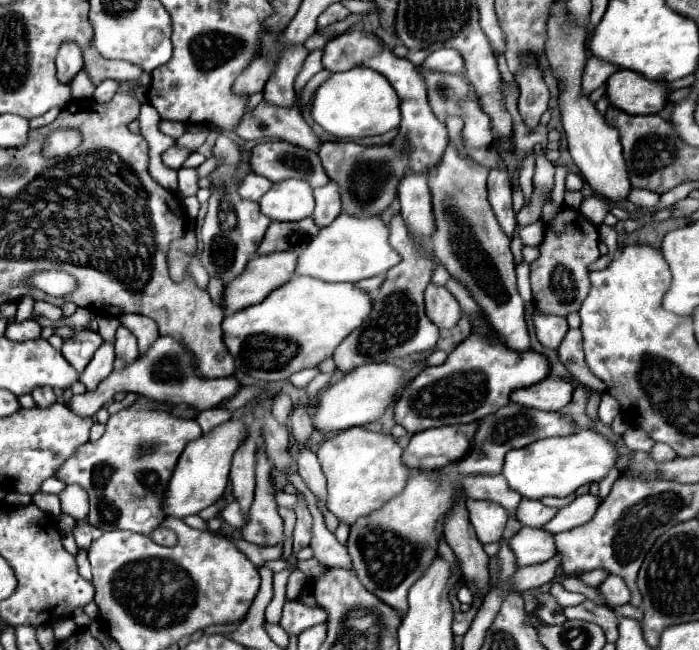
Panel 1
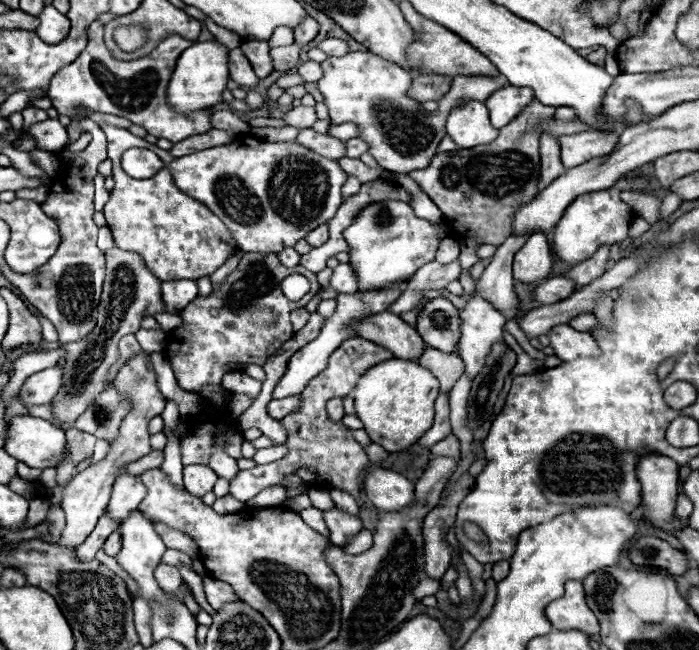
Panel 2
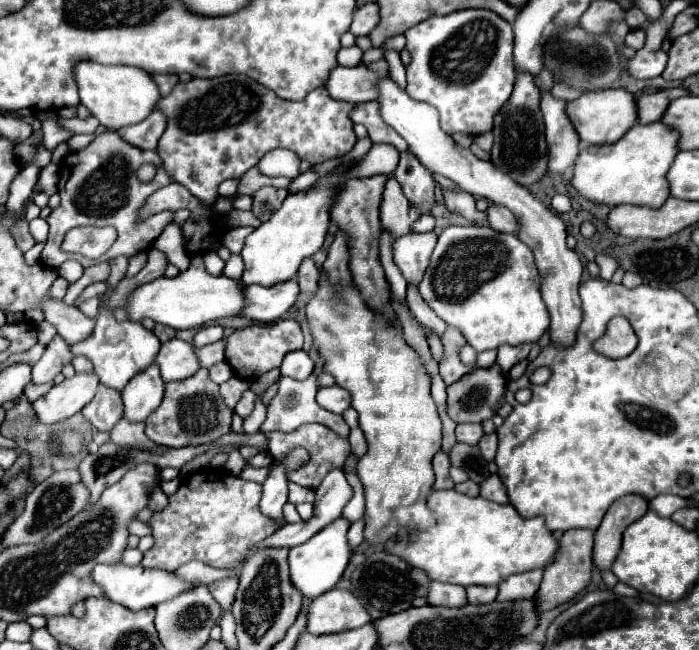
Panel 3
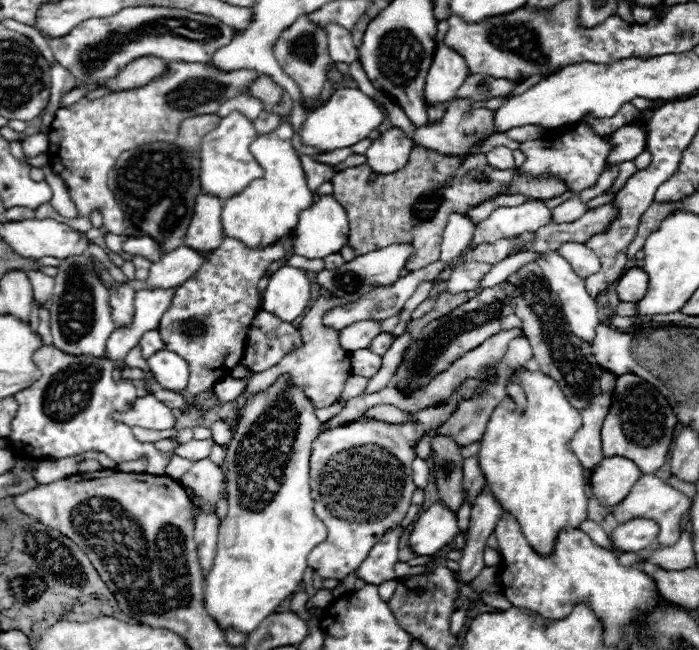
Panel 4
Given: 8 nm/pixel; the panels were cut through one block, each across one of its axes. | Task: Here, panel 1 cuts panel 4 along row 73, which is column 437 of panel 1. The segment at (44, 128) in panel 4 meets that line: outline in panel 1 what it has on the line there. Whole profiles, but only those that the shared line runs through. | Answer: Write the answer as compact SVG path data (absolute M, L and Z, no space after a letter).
M442 48L442 50L432 52L428 60L424 60L422 66L430 70L440 70L440 72L452 72L452 74L462 74L466 70L466 62L462 54L452 48Z

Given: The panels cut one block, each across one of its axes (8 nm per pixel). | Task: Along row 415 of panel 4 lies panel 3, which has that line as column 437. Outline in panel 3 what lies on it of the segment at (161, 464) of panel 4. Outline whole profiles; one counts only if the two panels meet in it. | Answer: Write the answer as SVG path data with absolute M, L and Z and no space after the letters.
M458 10L446 16L430 16L428 20L412 26L406 36L406 50L412 56L412 62L406 66L408 86L406 92L418 102L432 104L440 114L440 128L444 132L454 134L486 134L492 130L492 118L502 108L502 104L512 94L514 84L514 60L512 60L512 44L514 32L510 24L494 12L488 10Z

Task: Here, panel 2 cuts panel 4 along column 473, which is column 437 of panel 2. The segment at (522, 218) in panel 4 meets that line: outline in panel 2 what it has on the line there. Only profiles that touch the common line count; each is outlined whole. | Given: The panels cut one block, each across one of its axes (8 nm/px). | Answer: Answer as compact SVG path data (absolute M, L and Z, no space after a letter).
M380 200L364 206L352 224L344 230L350 246L350 264L358 278L358 292L384 290L392 284L406 282L420 266L434 260L438 236L432 222L418 218L410 204L398 200Z

